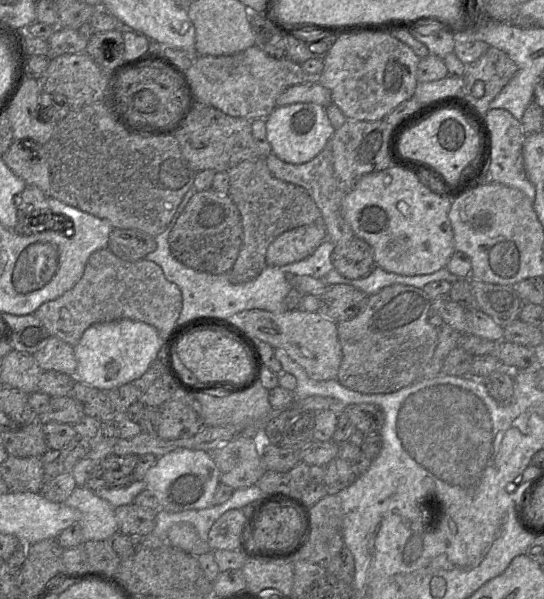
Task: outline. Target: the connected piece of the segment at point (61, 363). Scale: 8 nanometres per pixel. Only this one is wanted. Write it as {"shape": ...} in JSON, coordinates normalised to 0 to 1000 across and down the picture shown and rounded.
{"shape":[[[92,561],[61,594],[79,619],[101,619],[138,628],[142,603],[136,578],[108,564]]]}

